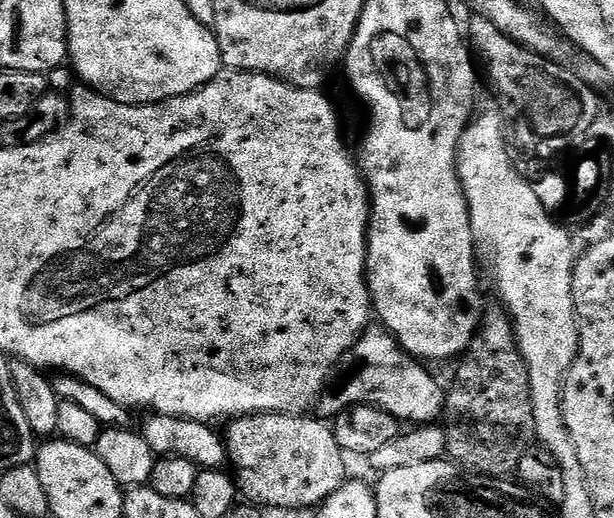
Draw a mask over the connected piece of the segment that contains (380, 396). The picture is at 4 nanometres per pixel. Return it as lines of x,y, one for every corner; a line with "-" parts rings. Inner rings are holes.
385,327
366,328
351,349
352,360
353,369
345,385
338,392
326,391
317,401
315,412
320,419
332,422
348,408
360,404
375,406
405,426
432,425
442,419
447,408
447,392
443,384
441,388
440,382
425,369
428,367
422,361
404,352
397,339

